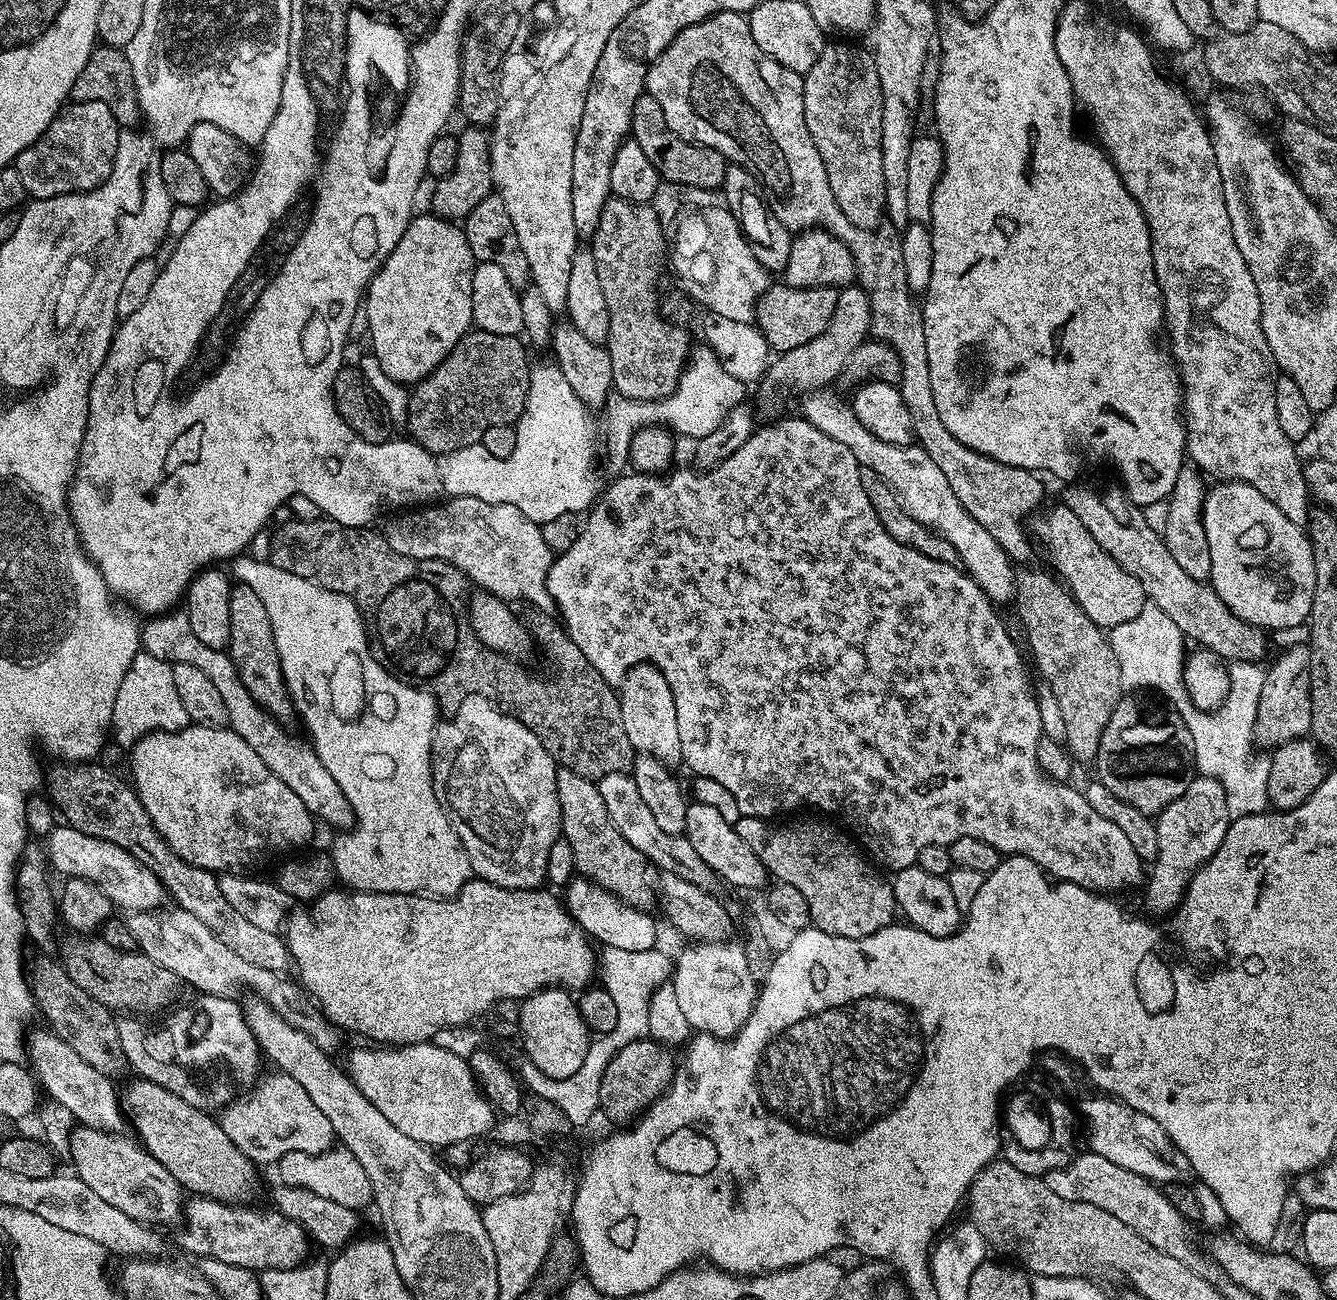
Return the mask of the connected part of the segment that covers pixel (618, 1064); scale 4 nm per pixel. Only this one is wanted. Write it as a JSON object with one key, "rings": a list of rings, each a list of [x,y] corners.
{"rings":[[[645,1038],[635,1040],[622,1050],[618,1050],[606,1062],[606,1070],[602,1074],[602,1086],[598,1086],[598,1098],[600,1099],[599,1111],[604,1112],[608,1120],[613,1120],[613,1125],[624,1126],[635,1121],[637,1117],[664,1094],[665,1088],[672,1082],[674,1071],[674,1056],[665,1045],[657,1040]]]}

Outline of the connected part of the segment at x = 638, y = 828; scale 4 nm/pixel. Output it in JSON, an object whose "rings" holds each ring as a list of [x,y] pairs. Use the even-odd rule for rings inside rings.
{"rings":[[[628,772],[618,774],[606,774],[601,780],[595,781],[596,789],[602,794],[602,802],[606,806],[606,814],[610,822],[634,846],[648,859],[649,865],[655,866],[660,872],[678,874],[678,878],[686,878],[686,882],[694,882],[694,886],[711,889],[714,877],[710,866],[698,858],[698,853],[694,851],[694,846],[685,836],[675,836],[666,834],[666,830],[658,830],[658,822],[650,815],[650,810],[646,807],[646,802],[642,802],[642,794],[638,794],[638,786],[632,781]]]}

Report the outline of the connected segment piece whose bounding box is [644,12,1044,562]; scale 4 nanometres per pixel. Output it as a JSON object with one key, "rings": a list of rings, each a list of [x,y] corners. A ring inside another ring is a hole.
{"rings":[[[716,12],[678,33],[674,42],[670,42],[670,46],[666,46],[666,50],[649,66],[644,79],[645,89],[658,92],[660,76],[664,80],[664,72],[670,70],[676,72],[672,76],[692,76],[692,80],[700,78],[700,90],[704,92],[700,92],[700,104],[696,104],[698,110],[718,128],[734,134],[748,148],[754,160],[760,162],[756,166],[762,178],[768,182],[767,190],[766,186],[760,186],[760,190],[774,218],[778,218],[782,226],[786,226],[793,234],[806,232],[809,228],[822,228],[851,250],[858,284],[869,296],[871,335],[894,346],[894,350],[898,350],[898,358],[902,358],[904,380],[898,387],[906,402],[906,410],[910,410],[915,439],[942,469],[958,502],[966,506],[966,514],[975,518],[1013,561],[1030,559],[1033,541],[1026,521],[1044,500],[1044,484],[1039,480],[1041,477],[1035,471],[1006,466],[986,454],[978,454],[978,450],[970,450],[970,446],[958,442],[958,438],[946,430],[938,414],[938,405],[934,402],[934,389],[930,387],[924,314],[907,282],[901,233],[891,226],[880,226],[875,230],[859,228],[852,225],[839,209],[827,182],[822,159],[807,133],[803,118],[803,75],[774,62],[770,54],[758,50],[758,42],[754,42],[750,34],[747,15],[738,12]],[[670,58],[676,58],[672,66]],[[726,78],[738,80],[740,88],[732,90],[736,90],[740,96],[744,90],[744,102],[742,98],[740,102],[734,102],[734,106],[720,106],[716,100],[712,102],[712,82],[716,88],[716,84],[720,80],[724,82]]]}

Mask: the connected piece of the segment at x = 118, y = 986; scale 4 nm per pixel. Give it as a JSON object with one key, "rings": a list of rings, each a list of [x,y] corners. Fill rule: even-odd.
{"rings":[[[68,934],[58,944],[58,959],[66,974],[90,998],[102,1002],[102,1006],[120,1012],[160,1012],[182,988],[182,981],[170,970],[150,962],[138,950],[123,952],[106,946],[106,942],[88,934]],[[93,939],[93,940],[92,940]],[[120,1011],[120,1012],[119,1012]]]}

